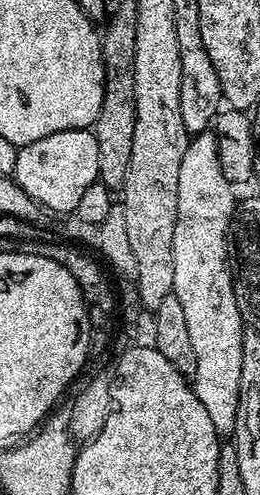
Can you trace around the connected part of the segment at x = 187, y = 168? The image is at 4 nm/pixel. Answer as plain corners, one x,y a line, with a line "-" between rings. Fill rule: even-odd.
213,132
197,134
180,162
180,183
176,203
176,235
172,243
174,294
180,299
188,322
188,335
196,351
194,394
212,418
219,435
233,434
240,403
240,366
242,366
244,322
232,287
234,276
226,263
226,234
236,204
235,186
224,179
216,155

